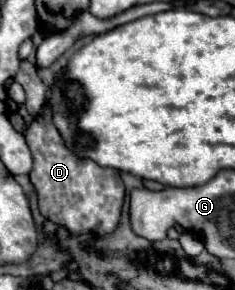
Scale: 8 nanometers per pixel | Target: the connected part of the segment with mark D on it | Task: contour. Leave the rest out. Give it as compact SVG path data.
M49 108L29 124L25 138L33 154L33 170L29 178L37 190L41 214L73 234L111 232L119 222L125 198L125 186L119 172L115 168L103 168L89 158L75 158L75 154L63 146L63 138L59 138L59 132L51 122Z

